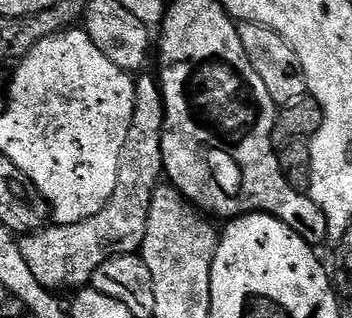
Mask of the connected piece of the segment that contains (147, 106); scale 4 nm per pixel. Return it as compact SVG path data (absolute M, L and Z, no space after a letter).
M141 75L136 80L136 93L134 94L134 116L130 118L130 130L126 130L126 142L122 142L122 158L118 162L118 186L114 186L114 194L110 194L110 202L106 202L106 206L102 206L102 210L98 210L98 214L94 214L90 218L86 218L82 222L74 222L73 224L56 224L40 229L39 232L29 232L19 241L22 250L22 258L26 258L26 266L30 266L30 274L34 274L34 278L38 278L38 282L42 282L42 286L53 290L61 290L60 288L72 288L71 290L79 290L85 286L91 285L94 270L98 270L98 266L102 266L102 262L106 262L112 256L130 256L139 253L142 242L146 236L146 222L150 214L150 198L154 190L161 183L162 177L165 175L162 156L162 136L164 124L164 99L162 98L162 90L160 89L160 81L155 75Z

